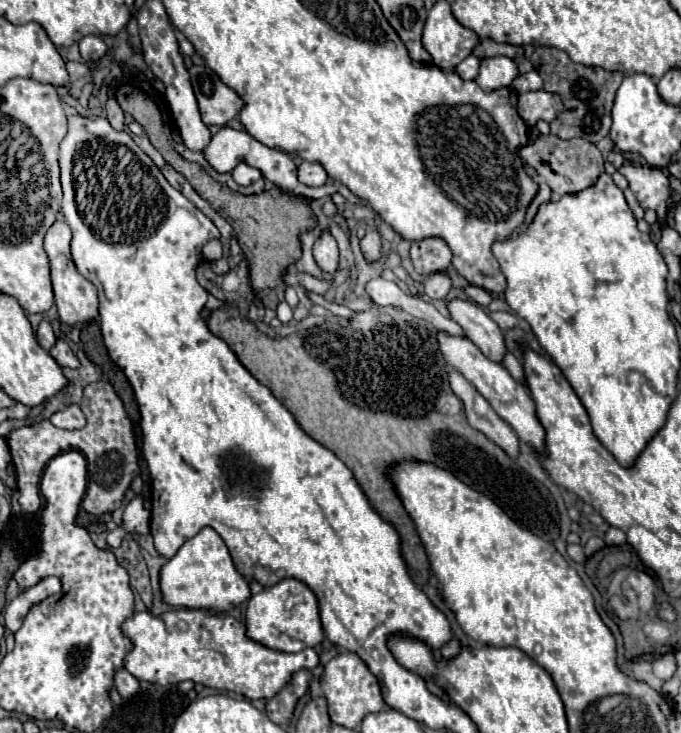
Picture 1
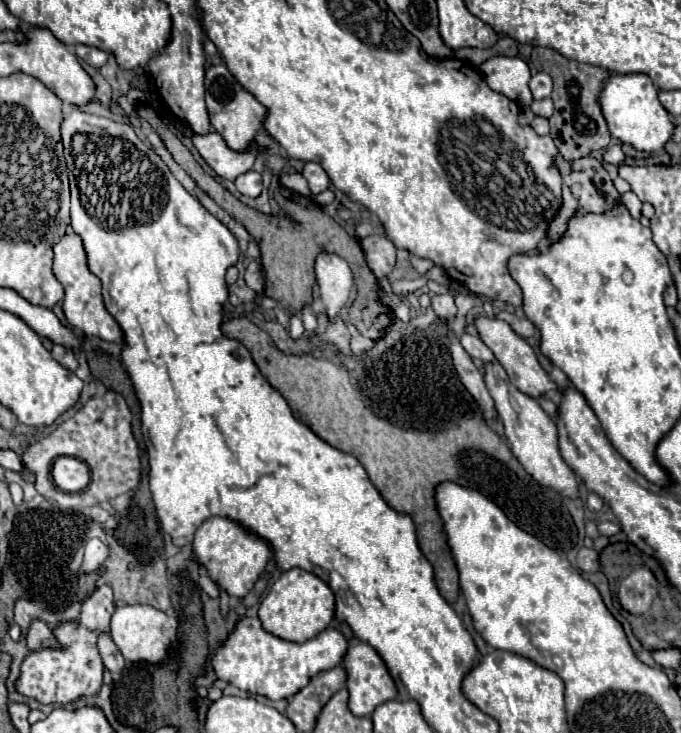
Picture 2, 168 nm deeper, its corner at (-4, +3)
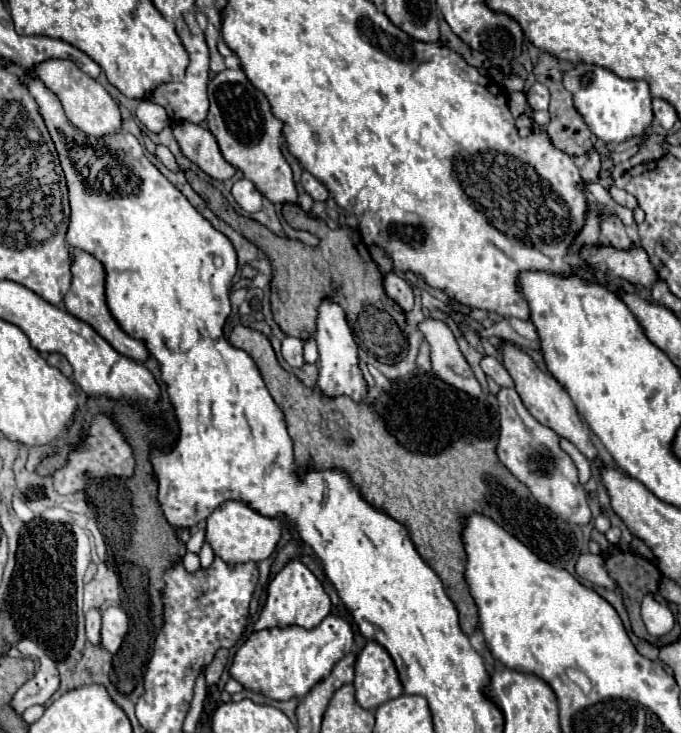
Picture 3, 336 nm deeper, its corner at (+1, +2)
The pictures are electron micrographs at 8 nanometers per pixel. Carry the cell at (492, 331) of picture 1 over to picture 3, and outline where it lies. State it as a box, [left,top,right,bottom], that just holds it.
[503,343,599,461]

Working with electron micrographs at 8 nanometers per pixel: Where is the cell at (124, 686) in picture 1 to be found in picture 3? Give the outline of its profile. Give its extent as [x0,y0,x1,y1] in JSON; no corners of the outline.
[87,609,101,645]

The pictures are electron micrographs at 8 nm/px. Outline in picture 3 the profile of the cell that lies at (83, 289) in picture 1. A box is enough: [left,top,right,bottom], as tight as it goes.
[65,251,151,363]

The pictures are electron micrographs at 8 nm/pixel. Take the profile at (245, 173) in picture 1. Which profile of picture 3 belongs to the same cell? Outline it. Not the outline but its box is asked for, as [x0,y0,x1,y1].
[231,179,263,213]

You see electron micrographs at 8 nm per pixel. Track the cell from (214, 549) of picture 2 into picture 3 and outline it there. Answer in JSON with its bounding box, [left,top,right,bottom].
[205,499,283,565]

